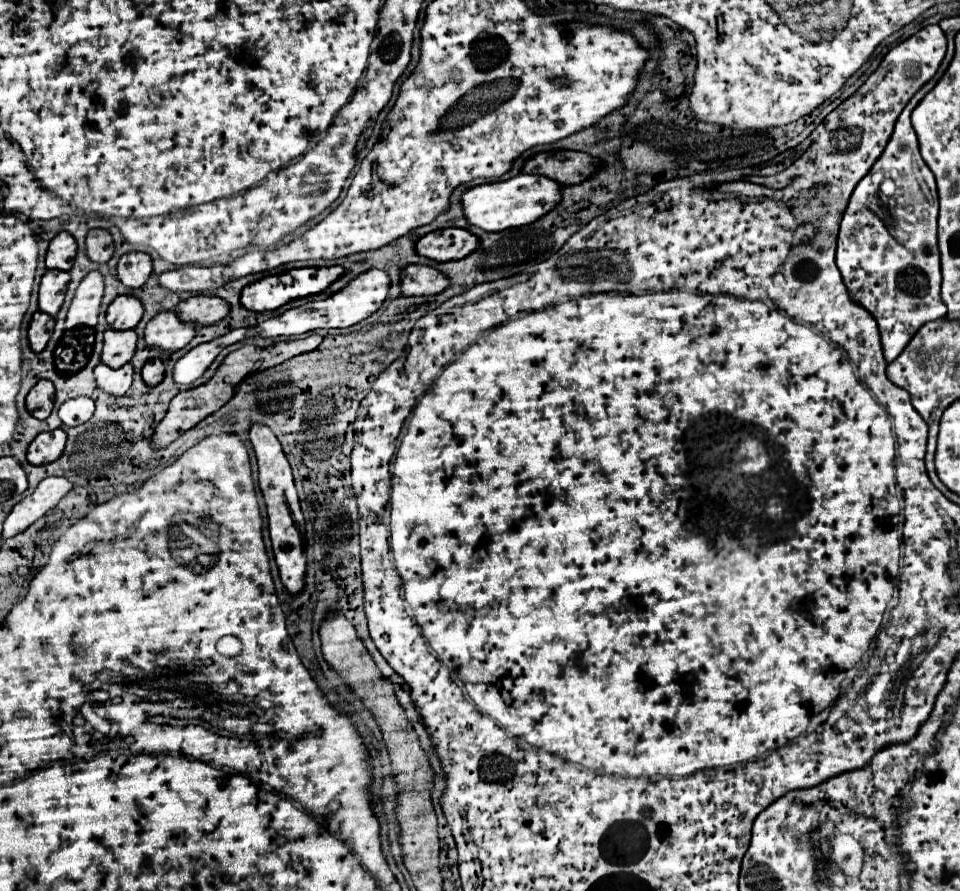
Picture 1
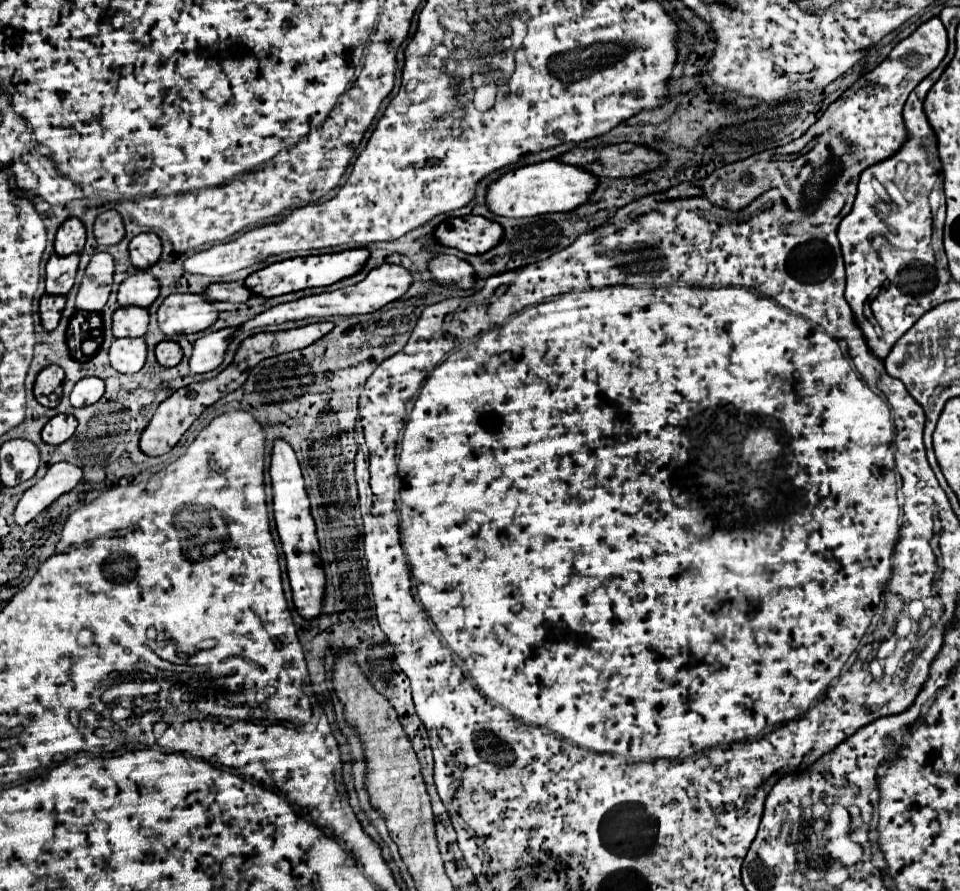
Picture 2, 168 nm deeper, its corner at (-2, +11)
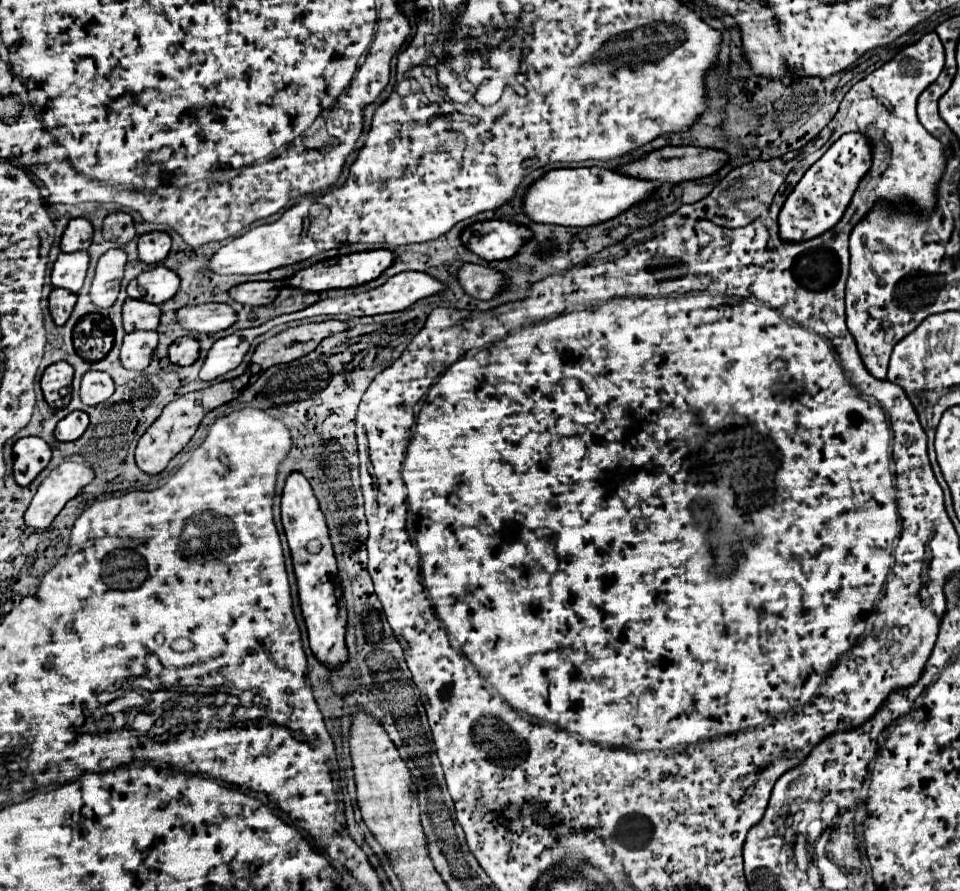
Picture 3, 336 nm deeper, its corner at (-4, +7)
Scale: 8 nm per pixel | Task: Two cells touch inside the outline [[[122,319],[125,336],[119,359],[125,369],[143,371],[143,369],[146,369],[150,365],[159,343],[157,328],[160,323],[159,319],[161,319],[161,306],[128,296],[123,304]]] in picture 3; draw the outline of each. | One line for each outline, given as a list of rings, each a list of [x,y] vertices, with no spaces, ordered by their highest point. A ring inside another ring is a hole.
[[[127,297],[122,308],[125,334],[140,330],[157,330],[161,319],[161,306]]]
[[[140,330],[125,334],[119,359],[125,369],[143,371],[150,365],[159,343],[157,330]]]

